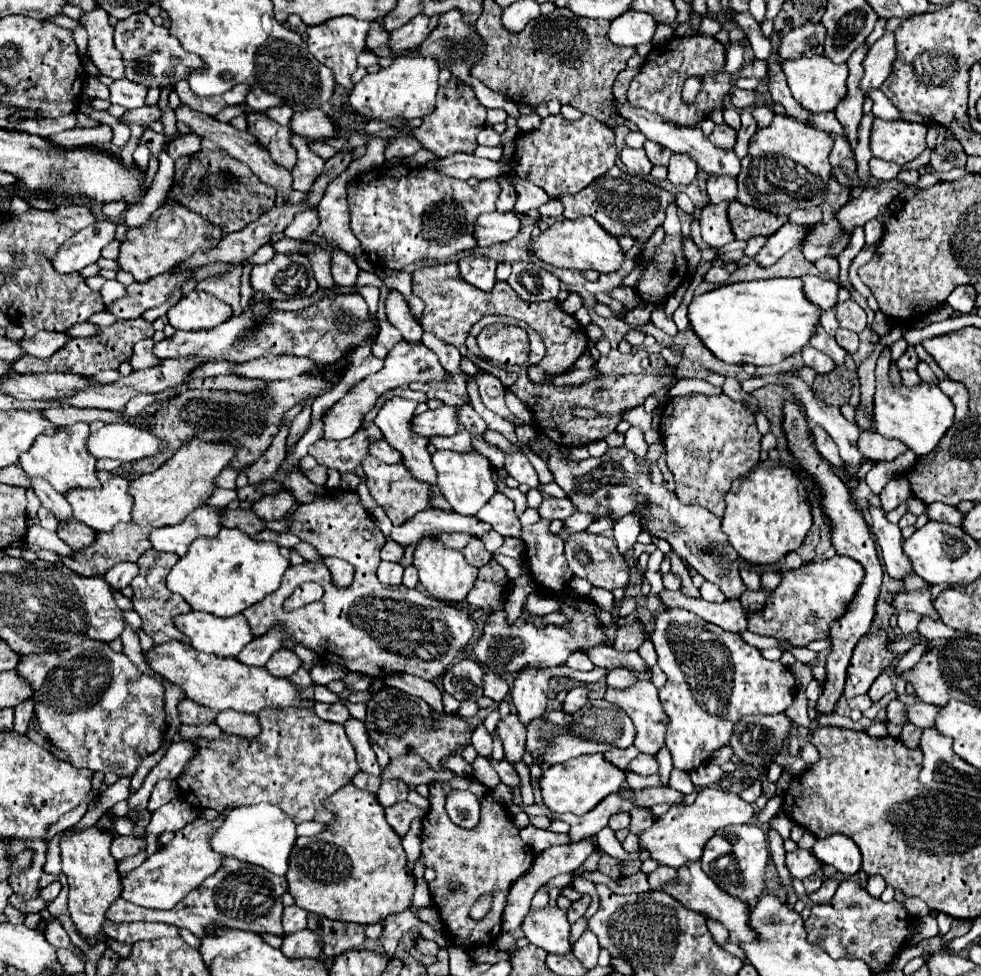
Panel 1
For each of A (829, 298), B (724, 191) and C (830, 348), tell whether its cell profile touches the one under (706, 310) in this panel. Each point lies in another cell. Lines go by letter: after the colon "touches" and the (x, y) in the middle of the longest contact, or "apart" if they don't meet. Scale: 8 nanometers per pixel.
A: touches (806, 297)
B: apart
C: touches (813, 333)

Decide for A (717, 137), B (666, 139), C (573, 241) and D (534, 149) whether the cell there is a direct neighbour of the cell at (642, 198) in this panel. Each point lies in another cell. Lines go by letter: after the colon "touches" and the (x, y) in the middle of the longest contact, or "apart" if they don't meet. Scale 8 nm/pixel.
A: apart
B: apart
C: touches (597, 223)
D: touches (574, 193)

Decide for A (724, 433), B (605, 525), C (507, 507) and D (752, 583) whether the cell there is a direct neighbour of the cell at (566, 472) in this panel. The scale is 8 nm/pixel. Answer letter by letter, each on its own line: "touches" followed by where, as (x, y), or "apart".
A: touches (697, 505)
B: touches (606, 517)
C: apart
D: touches (741, 577)

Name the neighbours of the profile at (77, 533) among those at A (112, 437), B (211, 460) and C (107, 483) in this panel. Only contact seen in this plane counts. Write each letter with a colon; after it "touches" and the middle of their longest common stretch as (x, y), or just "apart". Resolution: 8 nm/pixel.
A: apart
B: touches (89, 544)
C: touches (84, 523)

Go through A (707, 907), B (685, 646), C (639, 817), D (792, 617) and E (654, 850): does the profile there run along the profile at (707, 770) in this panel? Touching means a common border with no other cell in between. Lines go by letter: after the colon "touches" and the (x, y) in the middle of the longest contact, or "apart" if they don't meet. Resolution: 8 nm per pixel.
A: apart
B: touches (699, 766)
C: apart
D: apart
E: touches (708, 785)

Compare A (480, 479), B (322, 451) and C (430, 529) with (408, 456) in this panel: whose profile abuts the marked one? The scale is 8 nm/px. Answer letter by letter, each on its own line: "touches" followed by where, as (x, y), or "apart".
A: touches (437, 484)
B: touches (379, 428)
C: touches (440, 509)

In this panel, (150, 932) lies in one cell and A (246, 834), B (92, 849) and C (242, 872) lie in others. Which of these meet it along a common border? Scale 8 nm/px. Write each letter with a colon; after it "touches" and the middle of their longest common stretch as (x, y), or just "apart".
A: apart
B: touches (104, 931)
C: touches (144, 921)

